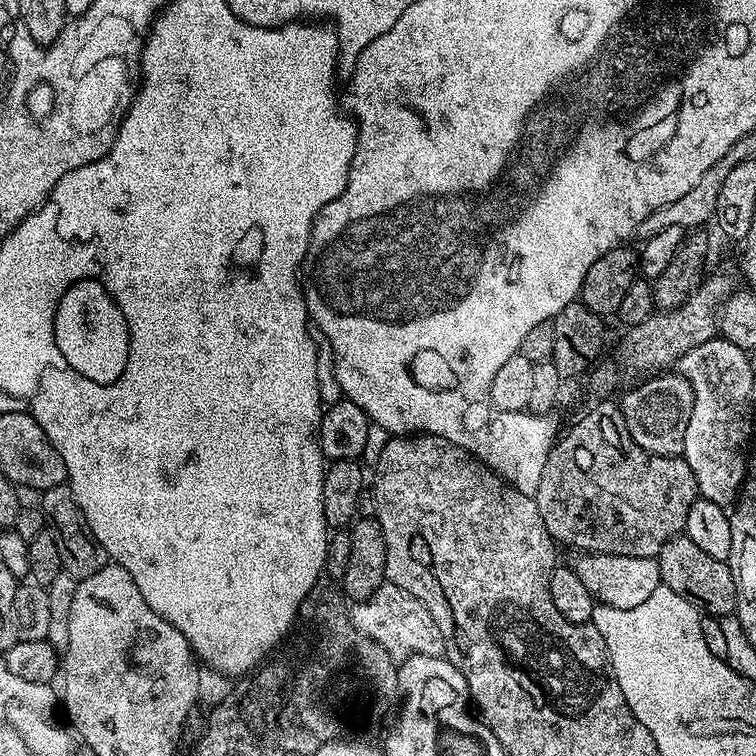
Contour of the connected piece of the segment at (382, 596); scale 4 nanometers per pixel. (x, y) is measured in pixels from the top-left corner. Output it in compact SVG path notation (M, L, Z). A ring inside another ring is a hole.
M384 583L366 602L356 602L351 605L352 622L357 631L369 641L376 641L385 646L397 644L399 655L405 656L438 656L444 651L444 636L438 630L430 610L414 598L414 594L406 594L393 584Z

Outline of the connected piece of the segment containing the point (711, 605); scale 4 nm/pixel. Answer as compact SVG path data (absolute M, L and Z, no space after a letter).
M686 534L670 538L670 542L662 546L658 559L663 587L674 590L674 594L682 594L688 604L693 604L705 616L723 618L735 613L736 583L727 560L706 554L706 550L702 550L702 546L697 546Z

